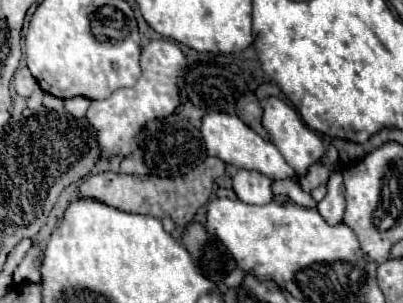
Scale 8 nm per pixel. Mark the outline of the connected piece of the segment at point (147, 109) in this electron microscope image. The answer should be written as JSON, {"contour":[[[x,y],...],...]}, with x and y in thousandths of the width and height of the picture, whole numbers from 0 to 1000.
{"contour":[[[375,132],[350,165],[350,257],[325,290],[300,290],[261,330],[226,330],[211,389],[236,429],[246,469],[246,521],[270,528],[285,515],[320,521],[345,488],[345,436],[380,389],[414,389],[444,343],[439,271],[449,231],[464,218],[454,172],[424,132]]]}

